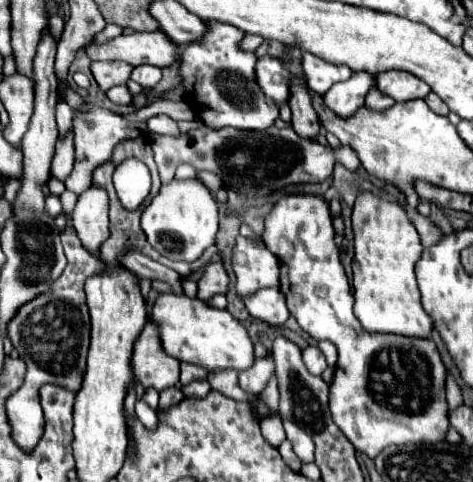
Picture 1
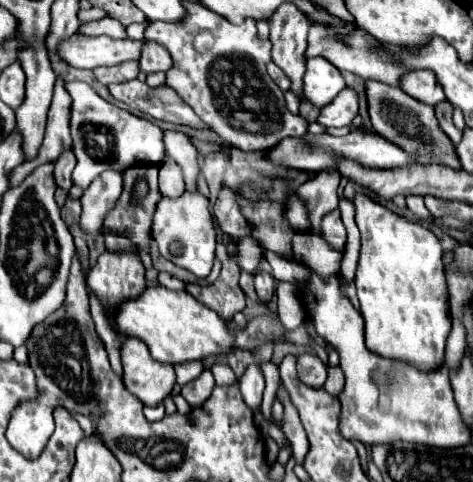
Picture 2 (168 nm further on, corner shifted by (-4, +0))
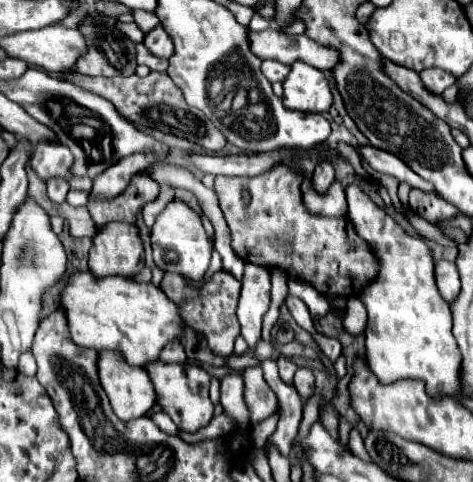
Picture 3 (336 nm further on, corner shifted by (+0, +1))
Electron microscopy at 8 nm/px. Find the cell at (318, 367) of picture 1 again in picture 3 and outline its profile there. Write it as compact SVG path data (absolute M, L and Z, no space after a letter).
M298 367L294 375L294 387L302 399L308 399L314 393L314 373L306 367Z

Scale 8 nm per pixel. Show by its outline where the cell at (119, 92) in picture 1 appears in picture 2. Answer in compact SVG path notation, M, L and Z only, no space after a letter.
M132 80L122 84L110 84L108 90L118 102L128 104L144 116L172 124L182 124L194 130L208 130L208 124L204 124L194 114L194 110L188 104L184 104L184 100L180 100L180 96L166 84L154 90L146 82Z

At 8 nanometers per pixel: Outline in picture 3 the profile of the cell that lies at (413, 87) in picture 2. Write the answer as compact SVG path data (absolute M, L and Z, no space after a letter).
M436 67L420 71L420 79L422 79L424 87L426 87L430 93L434 93L434 95L442 95L444 89L448 89L450 85L456 83L456 79L454 79L452 75L448 75L448 71L436 69Z

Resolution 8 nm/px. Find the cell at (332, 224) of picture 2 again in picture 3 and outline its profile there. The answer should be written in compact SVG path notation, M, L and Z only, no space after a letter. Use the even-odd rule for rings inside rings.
M278 163L276 167L272 167L270 171L258 175L258 177L224 177L224 175L216 177L214 191L220 199L220 209L224 213L228 227L230 227L230 233L232 233L232 249L244 261L262 263L266 267L278 265L288 275L302 277L302 279L310 281L326 297L360 295L362 287L376 277L378 259L374 255L348 255L348 221L344 217L332 219L332 217L302 213L300 183L302 183L302 175L296 169L282 165L282 163ZM242 189L250 191L252 199L248 205L244 205L244 201L240 197Z

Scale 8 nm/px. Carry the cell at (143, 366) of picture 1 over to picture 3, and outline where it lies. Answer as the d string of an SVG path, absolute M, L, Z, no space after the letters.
M100 351L98 373L100 373L100 383L102 383L104 391L108 393L110 405L120 419L128 421L128 419L142 417L156 405L156 391L154 391L148 371L144 367L128 365L128 361L124 359L124 355L120 351Z

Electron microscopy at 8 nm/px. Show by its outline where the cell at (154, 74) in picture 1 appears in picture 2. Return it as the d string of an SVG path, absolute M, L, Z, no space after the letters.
M144 40L144 48L140 56L140 70L144 74L158 72L158 70L166 72L170 66L172 66L170 52L162 44L156 44L154 40Z

